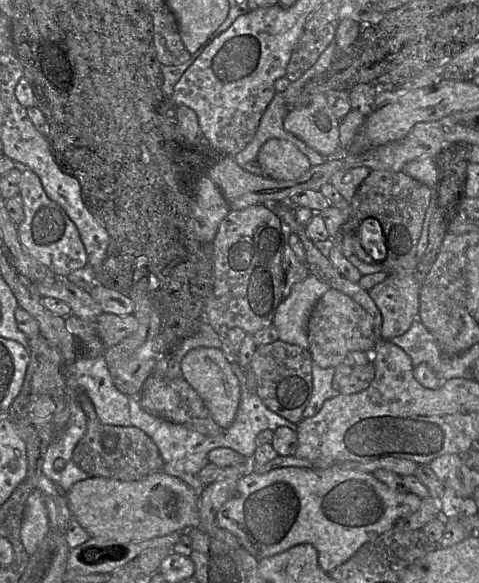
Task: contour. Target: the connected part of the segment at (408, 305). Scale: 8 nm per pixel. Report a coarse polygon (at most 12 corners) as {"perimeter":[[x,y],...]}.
{"perimeter":[[387,275],[368,292],[382,315],[381,339],[419,316],[420,283]]}

